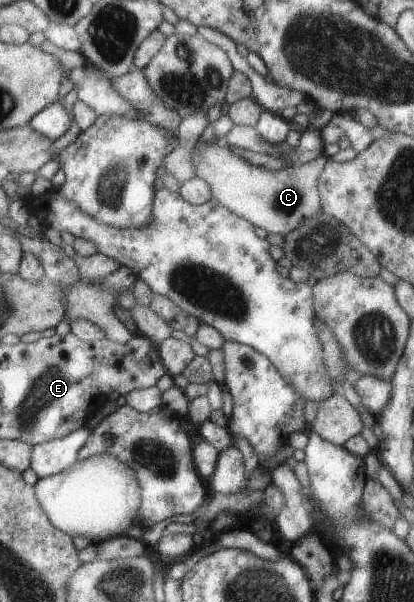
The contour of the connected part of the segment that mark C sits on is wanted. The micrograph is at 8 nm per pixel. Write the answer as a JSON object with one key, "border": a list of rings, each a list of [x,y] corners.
{"border":[[[220,139],[205,149],[196,147],[192,154],[196,177],[212,185],[215,199],[237,215],[248,219],[254,226],[265,229],[267,233],[280,233],[283,236],[301,227],[309,218],[323,213],[320,177],[331,159],[333,157],[322,153],[302,167],[291,166],[271,171],[250,164]]]}

